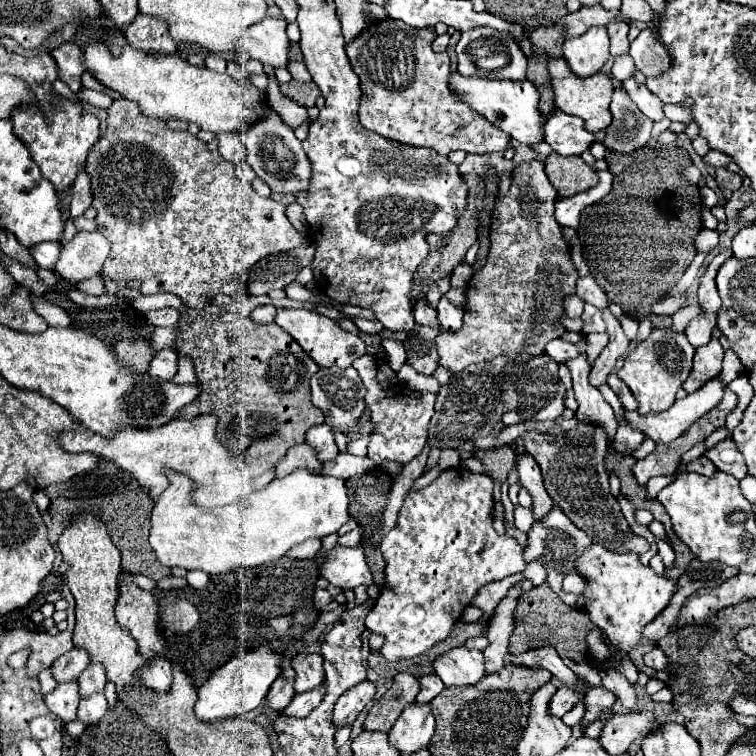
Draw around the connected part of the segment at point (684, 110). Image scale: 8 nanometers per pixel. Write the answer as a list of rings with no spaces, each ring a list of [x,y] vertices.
[[[691,102],[683,104],[683,106],[673,106],[673,104],[665,104],[663,110],[665,110],[665,116],[671,120],[671,122],[683,122],[683,124],[689,124],[693,122],[691,120]]]

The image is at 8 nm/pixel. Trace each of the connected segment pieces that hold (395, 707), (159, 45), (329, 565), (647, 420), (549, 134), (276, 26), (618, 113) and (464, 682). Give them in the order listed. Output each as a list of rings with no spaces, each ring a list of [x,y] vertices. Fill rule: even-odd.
[[[399,673],[393,680],[393,686],[383,694],[367,714],[365,730],[389,732],[401,712],[415,700],[420,691],[420,684],[408,673]]]
[[[137,14],[133,24],[125,30],[125,36],[133,48],[143,50],[143,52],[163,54],[163,52],[177,50],[177,44],[167,30],[167,22],[163,22],[161,18],[155,18],[155,16]]]
[[[339,544],[333,546],[323,556],[319,572],[325,580],[329,580],[329,584],[339,588],[355,588],[359,584],[373,582],[361,546],[353,546],[353,548],[345,548]]]
[[[711,378],[709,382],[705,382],[697,392],[693,394],[687,394],[685,398],[677,400],[669,410],[665,410],[663,414],[649,414],[649,416],[641,416],[637,410],[635,412],[627,412],[627,422],[631,426],[637,426],[645,436],[653,438],[657,444],[667,444],[667,442],[673,442],[675,438],[679,438],[693,422],[697,422],[699,418],[703,418],[703,414],[709,414],[723,398],[723,390],[727,386],[721,382],[721,378]]]
[[[555,110],[545,124],[545,142],[561,156],[581,156],[595,142],[595,134],[585,130],[581,118]]]
[[[265,18],[263,22],[251,26],[249,36],[239,42],[239,50],[247,52],[251,58],[263,64],[271,64],[273,68],[287,68],[291,60],[289,60],[289,38],[287,38],[285,28],[287,28],[287,22],[277,20],[277,18]]]
[[[619,86],[613,94],[611,114],[613,114],[613,122],[605,130],[605,142],[603,142],[607,150],[629,154],[649,142],[653,120],[647,118],[635,106],[635,102],[631,102],[623,86]]]
[[[459,646],[441,654],[433,668],[445,686],[471,686],[483,678],[483,652]]]

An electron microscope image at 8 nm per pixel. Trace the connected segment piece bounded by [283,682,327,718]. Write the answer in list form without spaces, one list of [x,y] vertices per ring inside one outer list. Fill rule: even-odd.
[[[321,682],[315,690],[307,690],[307,692],[303,692],[303,694],[297,694],[293,700],[291,700],[291,704],[283,710],[283,714],[287,714],[287,716],[295,716],[295,718],[303,718],[303,716],[307,716],[307,714],[311,714],[311,710],[315,708],[315,706],[319,706],[319,702],[323,700],[323,690],[325,690],[325,682]]]

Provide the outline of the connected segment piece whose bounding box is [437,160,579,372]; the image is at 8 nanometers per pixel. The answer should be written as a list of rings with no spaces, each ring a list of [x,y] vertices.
[[[539,160],[521,162],[513,168],[513,186],[493,210],[487,260],[467,286],[463,328],[437,338],[441,366],[461,372],[469,364],[501,354],[517,360],[539,356],[549,340],[565,332],[561,326],[563,298],[575,292],[579,274],[555,220],[557,198],[559,194]]]

